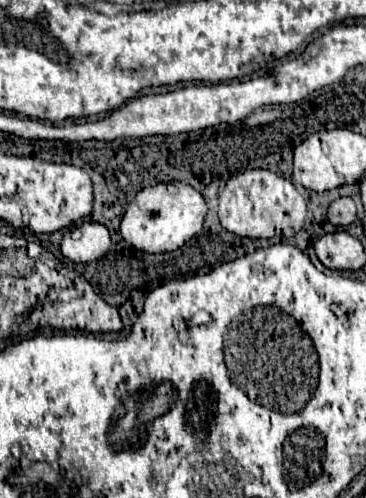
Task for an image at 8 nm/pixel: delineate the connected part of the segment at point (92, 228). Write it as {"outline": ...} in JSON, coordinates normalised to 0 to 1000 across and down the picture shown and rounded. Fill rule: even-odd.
{"outline":[[[268,446],[219,450],[219,478],[197,478],[191,466],[175,466],[164,502],[180,518],[202,526],[257,526],[284,514],[301,498],[295,458]]]}

